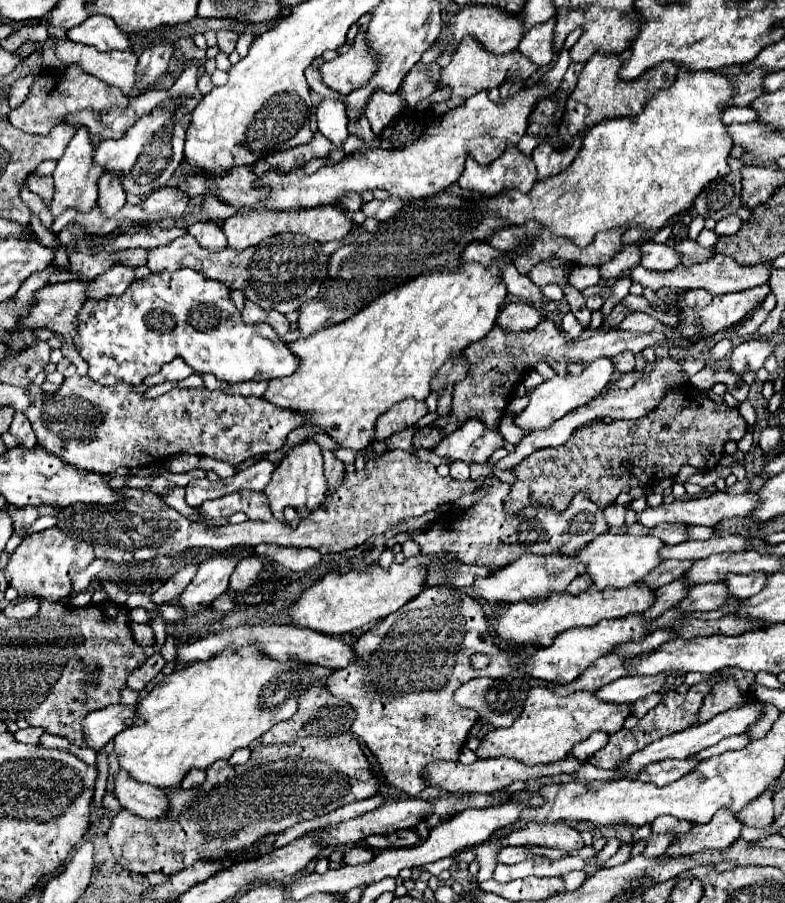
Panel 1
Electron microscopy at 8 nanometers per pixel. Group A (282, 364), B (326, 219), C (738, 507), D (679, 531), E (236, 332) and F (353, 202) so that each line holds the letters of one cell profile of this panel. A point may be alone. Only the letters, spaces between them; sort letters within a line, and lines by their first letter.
A E
B
C
D
F

